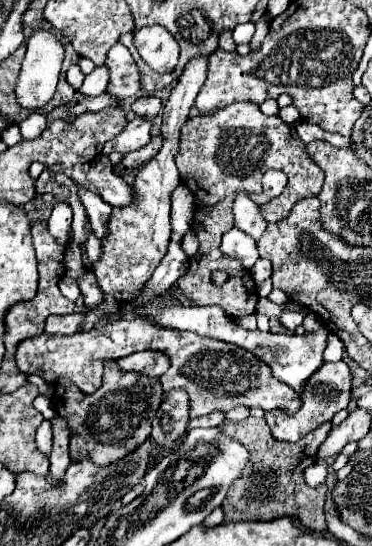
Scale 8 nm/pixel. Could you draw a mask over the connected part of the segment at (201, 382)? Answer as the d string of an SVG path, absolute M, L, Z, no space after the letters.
M122 317L118 321L110 321L104 325L94 327L92 331L86 333L74 333L68 337L60 337L60 335L36 335L30 339L24 339L18 343L16 347L16 365L22 373L36 373L46 381L58 381L60 377L68 377L82 393L90 395L94 393L102 384L102 359L118 359L128 356L137 351L144 349L162 349L162 353L166 353L172 361L170 369L160 377L162 385L164 385L164 393L168 393L170 389L184 389L190 395L190 417L200 417L200 415L210 415L214 411L230 411L238 405L244 407L260 407L264 411L272 411L272 409L280 409L284 413L294 415L298 411L298 405L302 405L300 397L294 393L294 389L290 389L286 383L278 381L272 375L272 369L260 361L254 353L232 345L232 343L222 343L216 339L208 339L208 337L198 337L196 333L190 331L174 331L174 329L162 329L150 321L146 321L144 317Z

